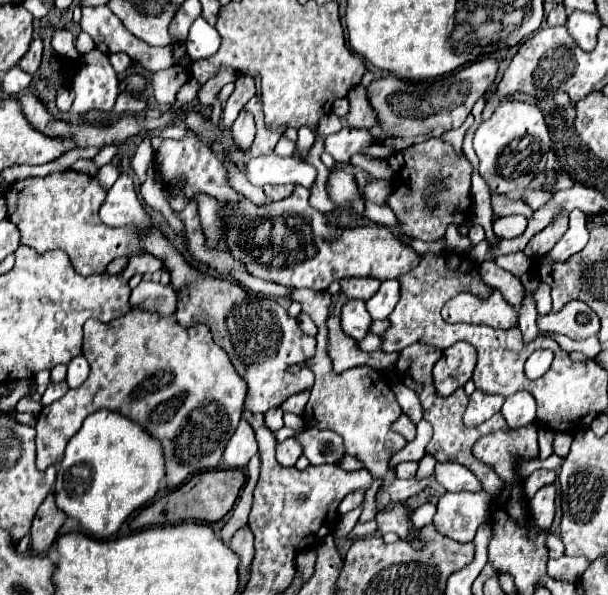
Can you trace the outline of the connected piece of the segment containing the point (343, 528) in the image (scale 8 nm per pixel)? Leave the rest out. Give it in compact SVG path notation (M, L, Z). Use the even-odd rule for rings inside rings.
M363 505L355 508L345 514L338 523L337 529L334 532L334 538L339 539L346 537L353 529L363 510Z

